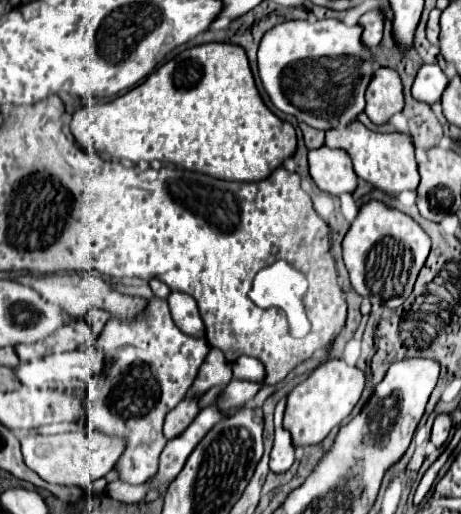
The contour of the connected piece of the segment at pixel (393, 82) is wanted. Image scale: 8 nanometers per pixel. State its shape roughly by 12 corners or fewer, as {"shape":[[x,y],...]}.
{"shape":[[381,67],[367,87],[365,113],[375,125],[403,111],[397,71]]}

